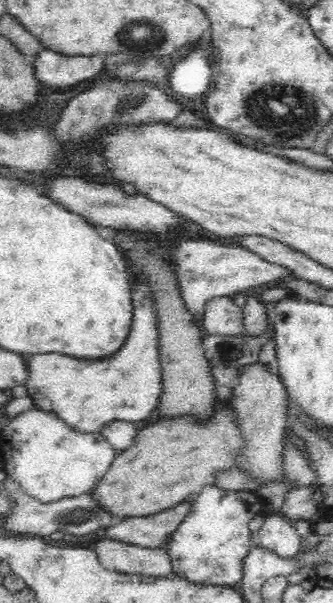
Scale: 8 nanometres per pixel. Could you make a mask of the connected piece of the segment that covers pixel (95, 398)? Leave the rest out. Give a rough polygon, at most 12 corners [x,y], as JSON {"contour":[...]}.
{"contour":[[137,280],[118,352],[33,354],[34,407],[80,433],[161,401],[157,312]]}

